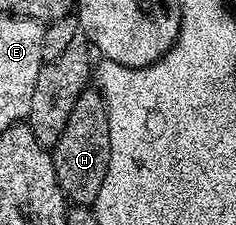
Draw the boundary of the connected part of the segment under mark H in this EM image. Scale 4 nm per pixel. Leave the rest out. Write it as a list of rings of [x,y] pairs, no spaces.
[[[87,88],[75,100],[75,108],[71,108],[71,116],[67,120],[67,128],[63,136],[52,147],[55,176],[59,180],[61,190],[68,201],[74,205],[91,206],[103,188],[103,176],[107,176],[107,160],[109,159],[109,113],[105,107],[105,97],[96,88]]]

